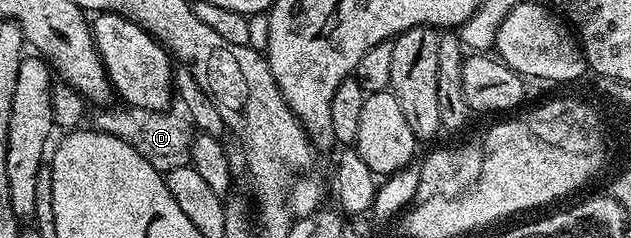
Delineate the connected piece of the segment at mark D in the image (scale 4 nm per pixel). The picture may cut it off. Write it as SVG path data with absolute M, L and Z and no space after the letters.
M134 105L121 106L122 108L105 109L97 116L94 122L95 129L100 132L110 133L114 137L128 142L160 173L171 172L190 164L192 144L196 130L189 119L183 114L176 114L174 110L164 111L144 110L143 107Z

